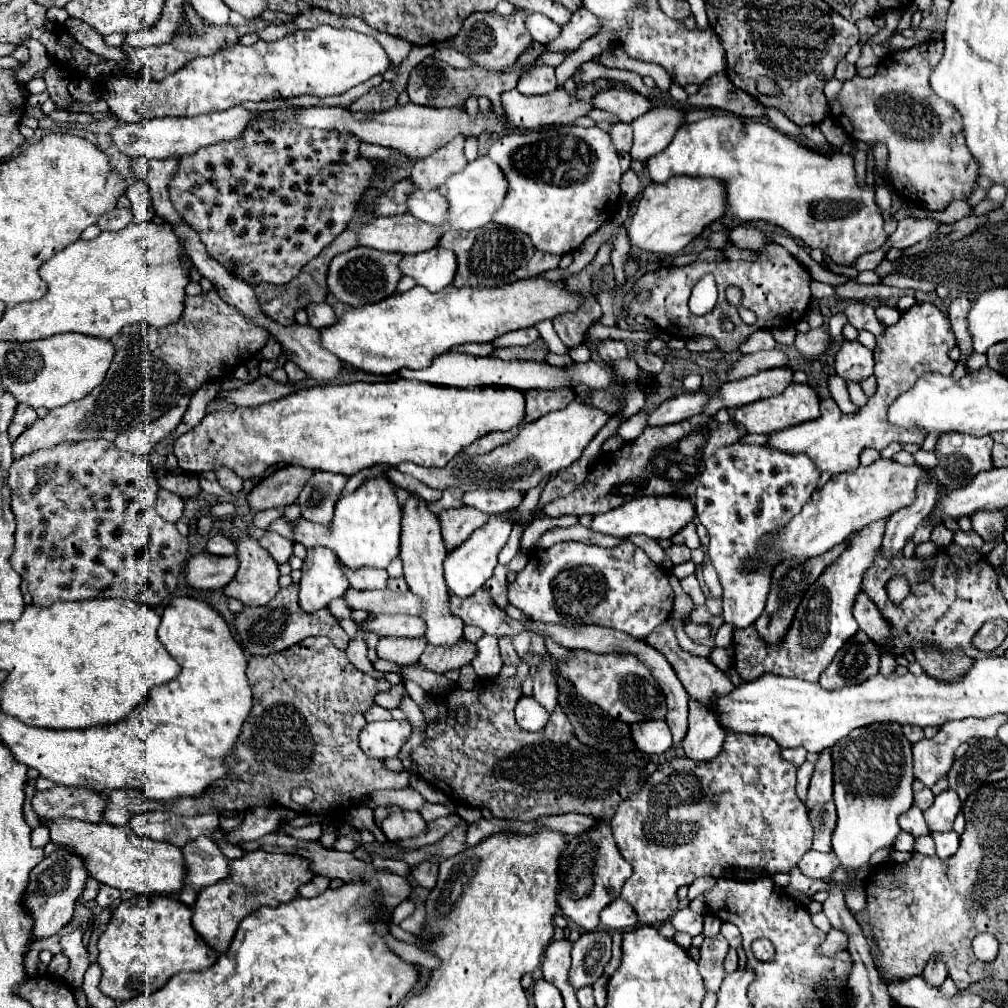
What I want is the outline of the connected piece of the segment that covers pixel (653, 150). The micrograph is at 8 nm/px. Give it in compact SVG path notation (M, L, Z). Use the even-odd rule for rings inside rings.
M654 108L632 122L634 144L632 158L646 162L650 156L662 152L674 138L676 130L684 122L684 112L676 108Z

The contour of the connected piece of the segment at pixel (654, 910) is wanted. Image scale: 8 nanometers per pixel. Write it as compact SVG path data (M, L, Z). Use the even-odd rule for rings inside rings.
M728 732L722 752L714 760L700 762L676 756L662 762L656 772L646 778L642 790L620 802L610 820L616 844L634 868L620 898L634 908L638 922L658 926L672 918L678 910L678 888L692 884L700 876L748 882L772 874L788 874L798 866L804 852L812 846L814 832L808 820L808 810L798 798L794 786L796 766L780 756L780 746L770 736Z

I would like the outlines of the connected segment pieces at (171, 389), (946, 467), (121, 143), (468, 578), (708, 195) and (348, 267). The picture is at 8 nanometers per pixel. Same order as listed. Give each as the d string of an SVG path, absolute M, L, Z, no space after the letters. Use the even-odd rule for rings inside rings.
M216 288L198 296L184 298L184 312L178 322L154 328L150 324L124 326L110 338L114 360L100 386L86 398L54 408L46 418L38 418L32 428L14 442L14 456L20 458L40 448L52 448L60 442L78 442L90 438L114 440L126 428L154 422L168 408L174 408L182 396L194 396L208 382L218 382L234 374L238 366L248 364L264 348L270 332L256 328L244 314L224 302Z
M944 434L936 444L938 466L932 470L942 488L956 490L966 486L980 470L990 470L992 436L968 436L968 434Z
M232 106L224 112L210 112L204 116L194 116L194 118L178 118L178 116L164 116L164 118L152 118L152 120L140 120L132 124L120 124L110 130L112 142L116 144L118 152L134 158L134 156L144 156L144 158L156 158L156 160L166 160L172 156L184 156L192 154L202 146L216 144L220 140L234 140L240 138L244 132L248 120L258 116L260 112L248 112L242 106Z
M492 516L486 522L486 526L472 532L472 536L464 544L460 544L458 548L448 552L448 556L444 560L444 572L446 572L446 586L452 594L456 594L458 598L468 598L486 584L486 580L492 576L492 572L498 564L498 560L496 560L498 552L506 544L510 530L512 530L512 524L508 520L504 520L502 516Z
M672 176L666 184L650 184L644 188L632 222L628 226L628 240L634 248L656 254L678 254L704 226L724 214L724 186L712 178Z
M364 246L352 248L344 254L334 256L334 260L328 268L328 288L340 302L344 302L352 308L380 302L396 292L396 284L402 278L402 272L398 270L400 260L402 260L402 256L394 254L394 252L382 254L374 248L364 248ZM384 260L386 260L386 266L384 266Z

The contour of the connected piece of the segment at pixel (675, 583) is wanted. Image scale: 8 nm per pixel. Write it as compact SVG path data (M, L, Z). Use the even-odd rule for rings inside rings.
M670 574L670 584L672 584L672 589L675 594L674 608L671 616L672 618L684 621L685 618L690 616L694 602L692 601L692 598L690 598L690 596L688 596L688 594L682 590L680 580L678 578L674 578L674 574Z

